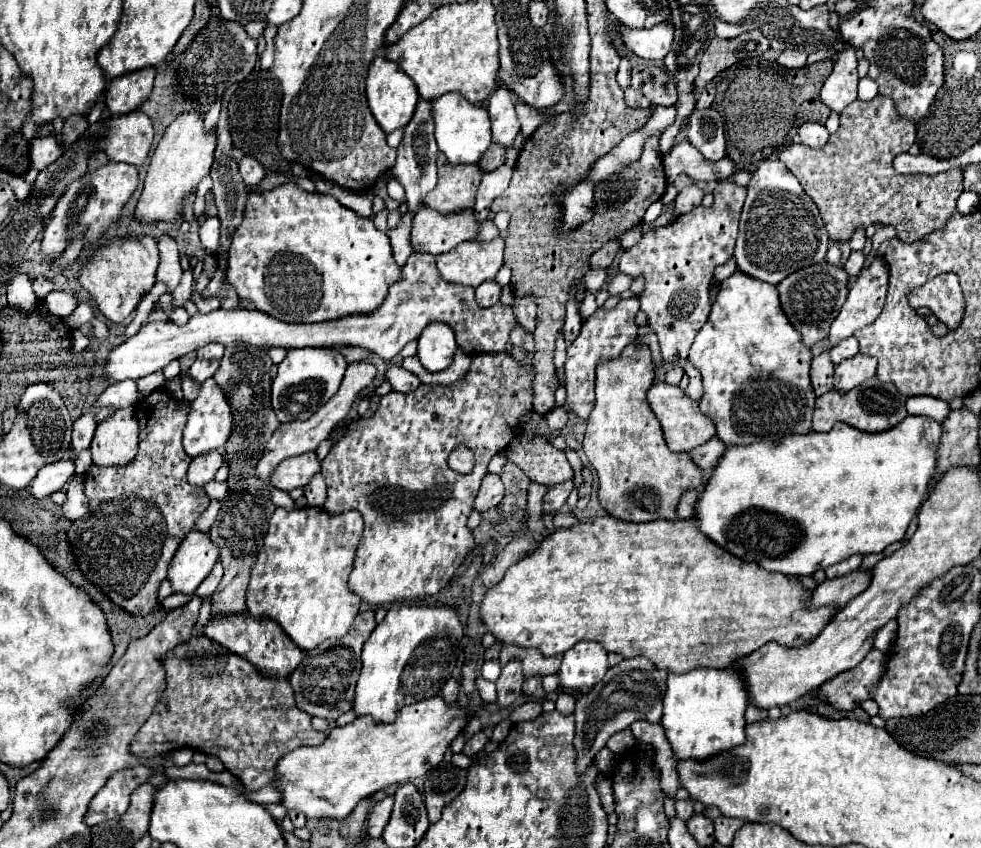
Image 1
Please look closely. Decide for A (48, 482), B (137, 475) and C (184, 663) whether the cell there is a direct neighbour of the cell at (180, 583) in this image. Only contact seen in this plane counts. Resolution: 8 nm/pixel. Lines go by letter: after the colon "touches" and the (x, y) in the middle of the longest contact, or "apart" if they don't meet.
A: apart
B: touches (175, 551)
C: apart

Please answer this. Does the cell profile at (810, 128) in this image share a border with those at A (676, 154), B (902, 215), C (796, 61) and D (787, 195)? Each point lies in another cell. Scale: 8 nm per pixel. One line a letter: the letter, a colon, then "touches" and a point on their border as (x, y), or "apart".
A: apart
B: touches (813, 147)
C: apart
D: apart

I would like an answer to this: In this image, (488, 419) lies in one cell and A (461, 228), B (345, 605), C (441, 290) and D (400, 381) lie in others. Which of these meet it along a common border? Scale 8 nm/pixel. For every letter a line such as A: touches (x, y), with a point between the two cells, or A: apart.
A: apart
B: touches (356, 548)
C: touches (488, 352)
D: touches (407, 392)

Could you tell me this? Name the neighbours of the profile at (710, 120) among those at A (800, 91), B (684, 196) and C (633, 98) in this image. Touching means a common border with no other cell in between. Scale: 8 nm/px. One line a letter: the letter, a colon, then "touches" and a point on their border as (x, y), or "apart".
A: touches (723, 127)
B: apart
C: apart

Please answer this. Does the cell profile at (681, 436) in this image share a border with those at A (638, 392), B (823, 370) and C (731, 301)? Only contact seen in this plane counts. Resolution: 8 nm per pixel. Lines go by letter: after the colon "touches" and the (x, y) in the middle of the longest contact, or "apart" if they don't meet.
A: touches (661, 425)
B: apart
C: touches (707, 416)

